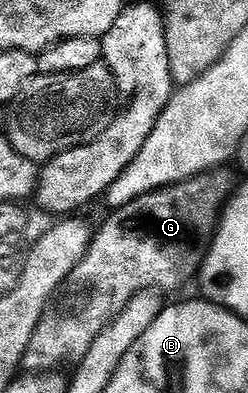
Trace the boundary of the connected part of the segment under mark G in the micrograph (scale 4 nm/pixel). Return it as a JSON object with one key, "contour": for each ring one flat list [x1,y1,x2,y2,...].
{"contour":[[222,171,203,173,201,177,158,189,155,193,138,197,132,203,113,210,109,214,111,217,99,227,98,233,96,229,93,234,84,259,54,292,54,298,48,303,28,343,22,369,30,375,50,375,62,371,58,369,69,370,78,366,84,355,88,355,92,343,96,343,96,335,100,335,100,331,107,329,126,310,132,298,138,294,149,294,149,289,174,293,177,289,184,288,189,281,193,282,202,267,208,242,214,236,218,219,231,192,230,181,224,174]]}

